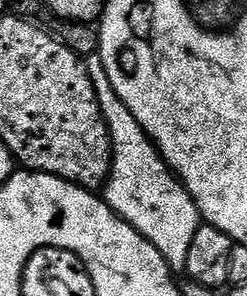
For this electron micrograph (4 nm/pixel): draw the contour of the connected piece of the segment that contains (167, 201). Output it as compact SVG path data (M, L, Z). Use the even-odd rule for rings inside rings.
M93 53L84 60L96 91L97 102L100 103L102 122L109 131L111 163L110 174L104 186L104 200L115 214L160 251L173 274L183 274L188 248L202 224L201 213L190 193L155 148L154 142L116 95L104 69L101 53Z

